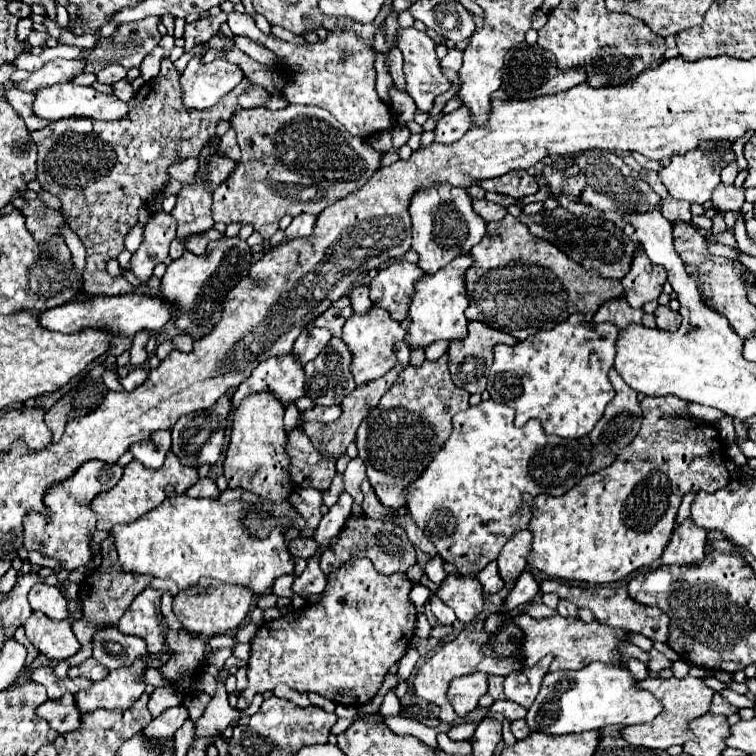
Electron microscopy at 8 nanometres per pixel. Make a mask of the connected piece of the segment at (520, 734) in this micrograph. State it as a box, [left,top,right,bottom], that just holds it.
[511,719,531,739]

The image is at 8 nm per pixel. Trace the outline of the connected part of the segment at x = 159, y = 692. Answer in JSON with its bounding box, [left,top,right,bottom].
[149,685,183,717]

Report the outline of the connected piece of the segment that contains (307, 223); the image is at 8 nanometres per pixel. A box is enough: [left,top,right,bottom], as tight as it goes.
[285,215,315,239]

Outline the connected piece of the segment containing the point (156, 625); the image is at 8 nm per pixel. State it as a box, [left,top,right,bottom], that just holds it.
[119,587,165,655]

